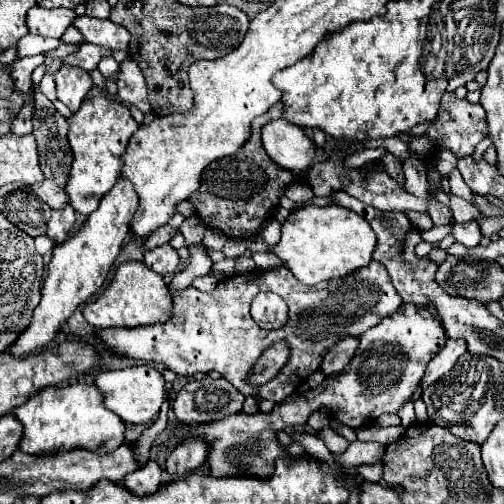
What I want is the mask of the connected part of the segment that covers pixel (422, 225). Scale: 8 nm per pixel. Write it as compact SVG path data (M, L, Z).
M406 212L406 216L410 219L410 222L416 229L427 231L433 227L433 222L430 216L427 213L419 213L419 212Z

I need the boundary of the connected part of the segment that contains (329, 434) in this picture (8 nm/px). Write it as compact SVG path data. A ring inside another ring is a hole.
M324 427L324 429L318 433L318 437L320 437L320 439L326 443L326 447L332 449L334 453L344 453L350 443L346 437L338 435L332 427Z

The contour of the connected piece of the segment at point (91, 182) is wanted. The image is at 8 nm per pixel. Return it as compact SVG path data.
M96 95L86 99L80 109L68 119L68 141L74 153L74 163L70 171L70 181L66 183L66 193L70 197L72 207L88 215L92 213L102 195L112 189L114 179L118 179L118 171L122 171L122 155L126 151L128 139L134 135L134 131L140 127L134 117L130 115L130 109L116 101L108 99L104 95Z

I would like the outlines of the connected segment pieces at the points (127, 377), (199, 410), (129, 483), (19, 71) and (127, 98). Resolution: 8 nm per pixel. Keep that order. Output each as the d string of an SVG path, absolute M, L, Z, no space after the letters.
M128 367L122 371L104 371L96 377L96 387L104 397L104 407L114 411L124 423L150 423L156 419L160 405L164 403L164 377L148 367Z
M226 379L188 381L176 395L172 411L182 425L206 425L240 413L244 395Z
M148 461L144 467L126 475L126 479L122 483L126 487L130 487L130 491L134 491L136 495L154 493L162 485L162 469L156 461Z
M42 54L27 57L27 61L23 61L22 59L14 61L12 63L12 79L14 79L14 83L16 83L16 87L18 87L18 91L30 91L32 89L32 71L44 63L45 57Z
M124 59L120 63L118 69L118 97L120 101L128 103L128 105L136 105L142 113L150 113L150 103L146 99L146 79L138 67L138 63L134 63L134 59Z

